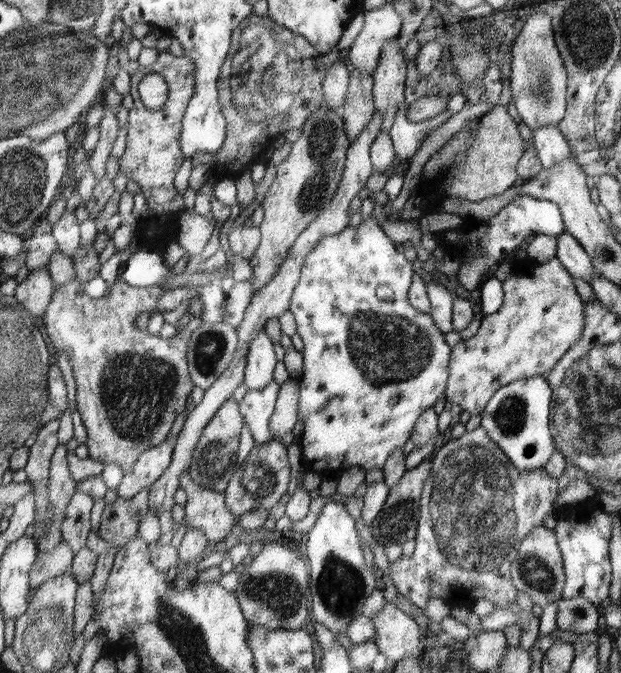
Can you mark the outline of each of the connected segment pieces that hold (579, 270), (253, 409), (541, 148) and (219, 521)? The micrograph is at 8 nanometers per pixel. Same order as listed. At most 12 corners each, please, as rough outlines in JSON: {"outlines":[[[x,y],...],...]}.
{"outlines":[[[565,231],[555,256],[573,278],[591,282],[591,255]],[[270,384],[240,402],[255,444],[277,442],[268,426],[276,394]],[[556,124],[532,131],[536,156],[552,168],[572,156]],[[180,474],[185,524],[210,547],[232,536],[237,517],[224,494]]]}

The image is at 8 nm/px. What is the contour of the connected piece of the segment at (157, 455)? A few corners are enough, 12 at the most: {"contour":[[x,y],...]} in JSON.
{"contour":[[173,447],[144,450],[117,487],[130,499],[149,490],[169,467]]}

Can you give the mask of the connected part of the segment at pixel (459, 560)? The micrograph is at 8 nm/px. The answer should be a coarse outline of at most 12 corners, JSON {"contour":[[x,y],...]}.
{"contour":[[482,427],[430,459],[413,556],[386,576],[502,609],[558,479]]}

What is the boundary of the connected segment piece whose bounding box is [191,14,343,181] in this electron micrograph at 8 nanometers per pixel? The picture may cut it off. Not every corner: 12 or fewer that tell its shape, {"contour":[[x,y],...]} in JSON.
{"contour":[[252,14],[220,73],[227,136],[192,156],[234,179],[324,103],[325,56]]}

